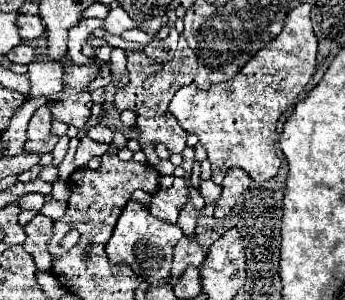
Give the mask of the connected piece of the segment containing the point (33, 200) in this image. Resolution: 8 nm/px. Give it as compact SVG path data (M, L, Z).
M27 193L27 195L23 195L19 199L17 205L21 209L35 209L35 211L39 211L43 207L43 203L45 203L45 197L41 193Z

